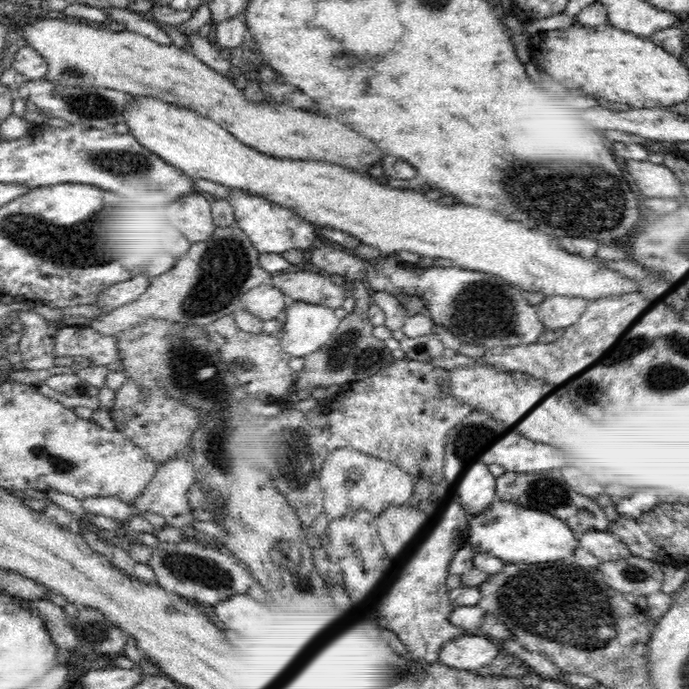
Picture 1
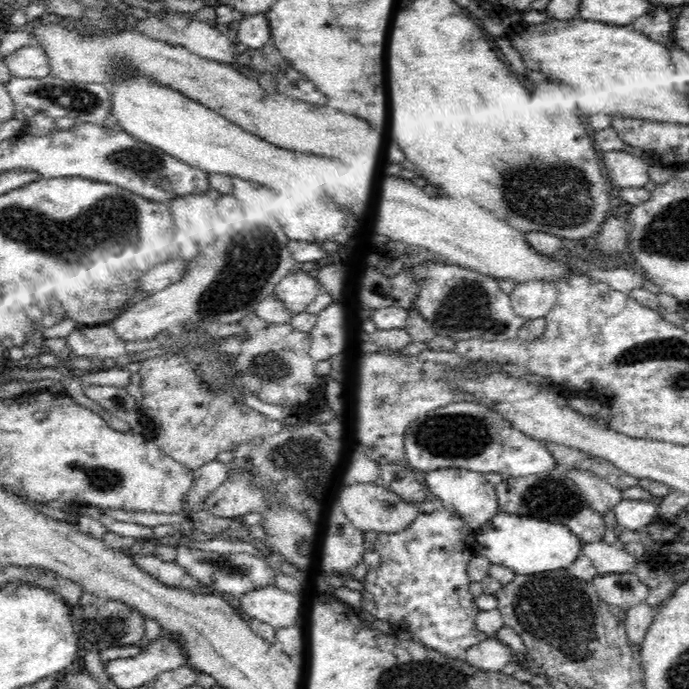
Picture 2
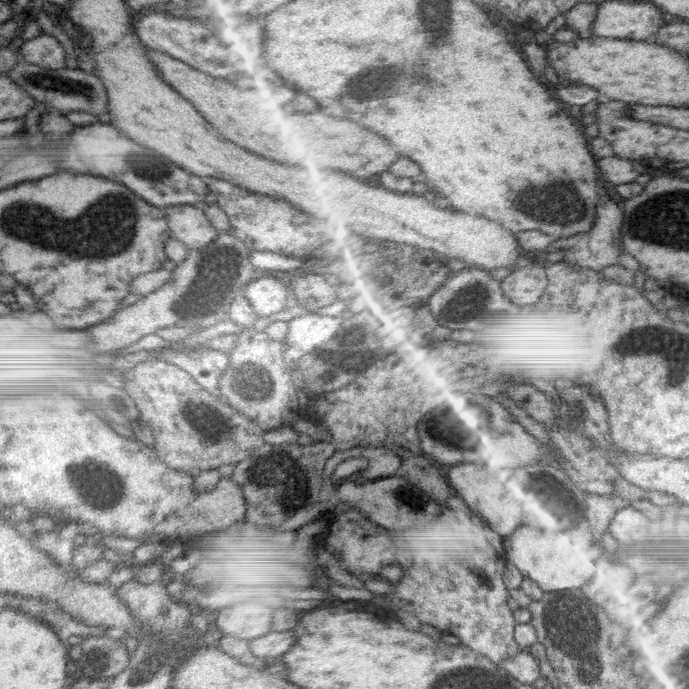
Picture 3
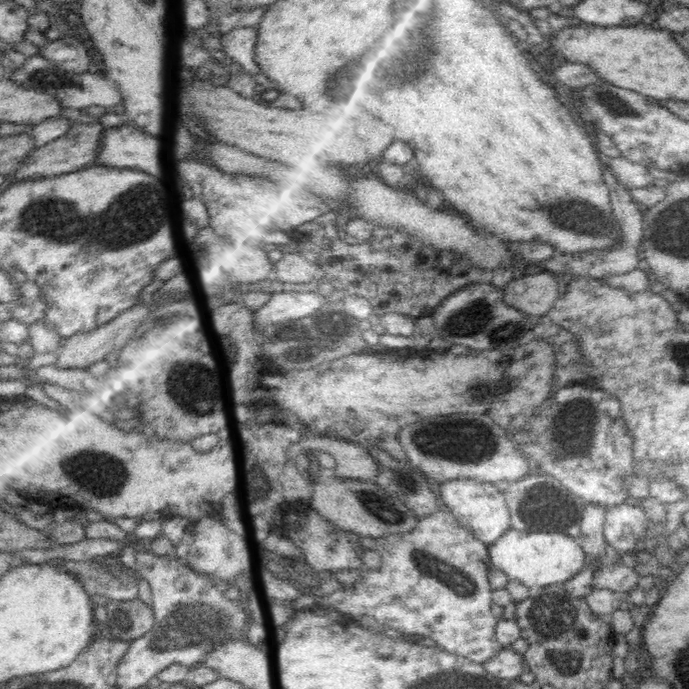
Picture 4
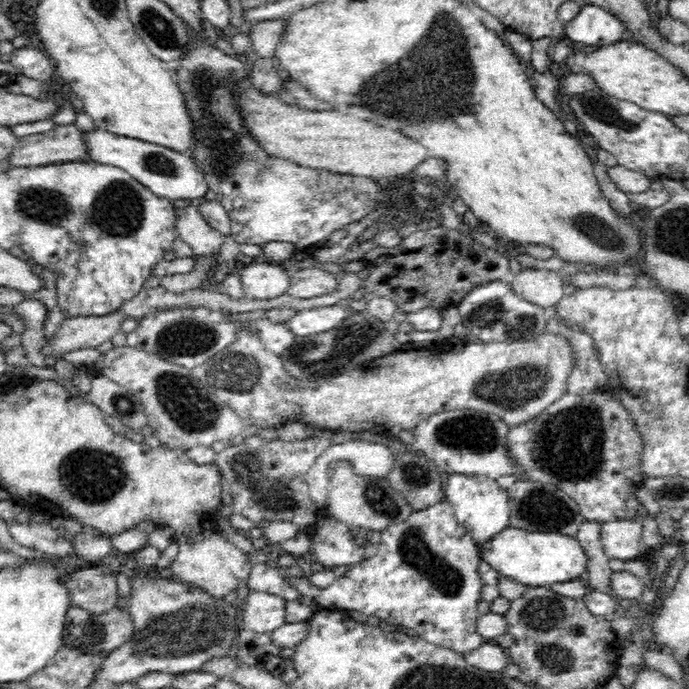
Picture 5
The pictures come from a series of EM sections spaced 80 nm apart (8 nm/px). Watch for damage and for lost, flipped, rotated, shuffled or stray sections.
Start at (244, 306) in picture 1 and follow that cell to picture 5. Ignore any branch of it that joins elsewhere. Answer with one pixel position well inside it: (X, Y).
(262, 282)

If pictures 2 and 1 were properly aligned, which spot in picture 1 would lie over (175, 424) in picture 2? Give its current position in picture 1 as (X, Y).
(146, 414)

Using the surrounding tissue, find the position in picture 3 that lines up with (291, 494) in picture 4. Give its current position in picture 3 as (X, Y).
(329, 505)

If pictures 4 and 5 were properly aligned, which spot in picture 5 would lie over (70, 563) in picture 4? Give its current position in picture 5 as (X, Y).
(44, 573)

